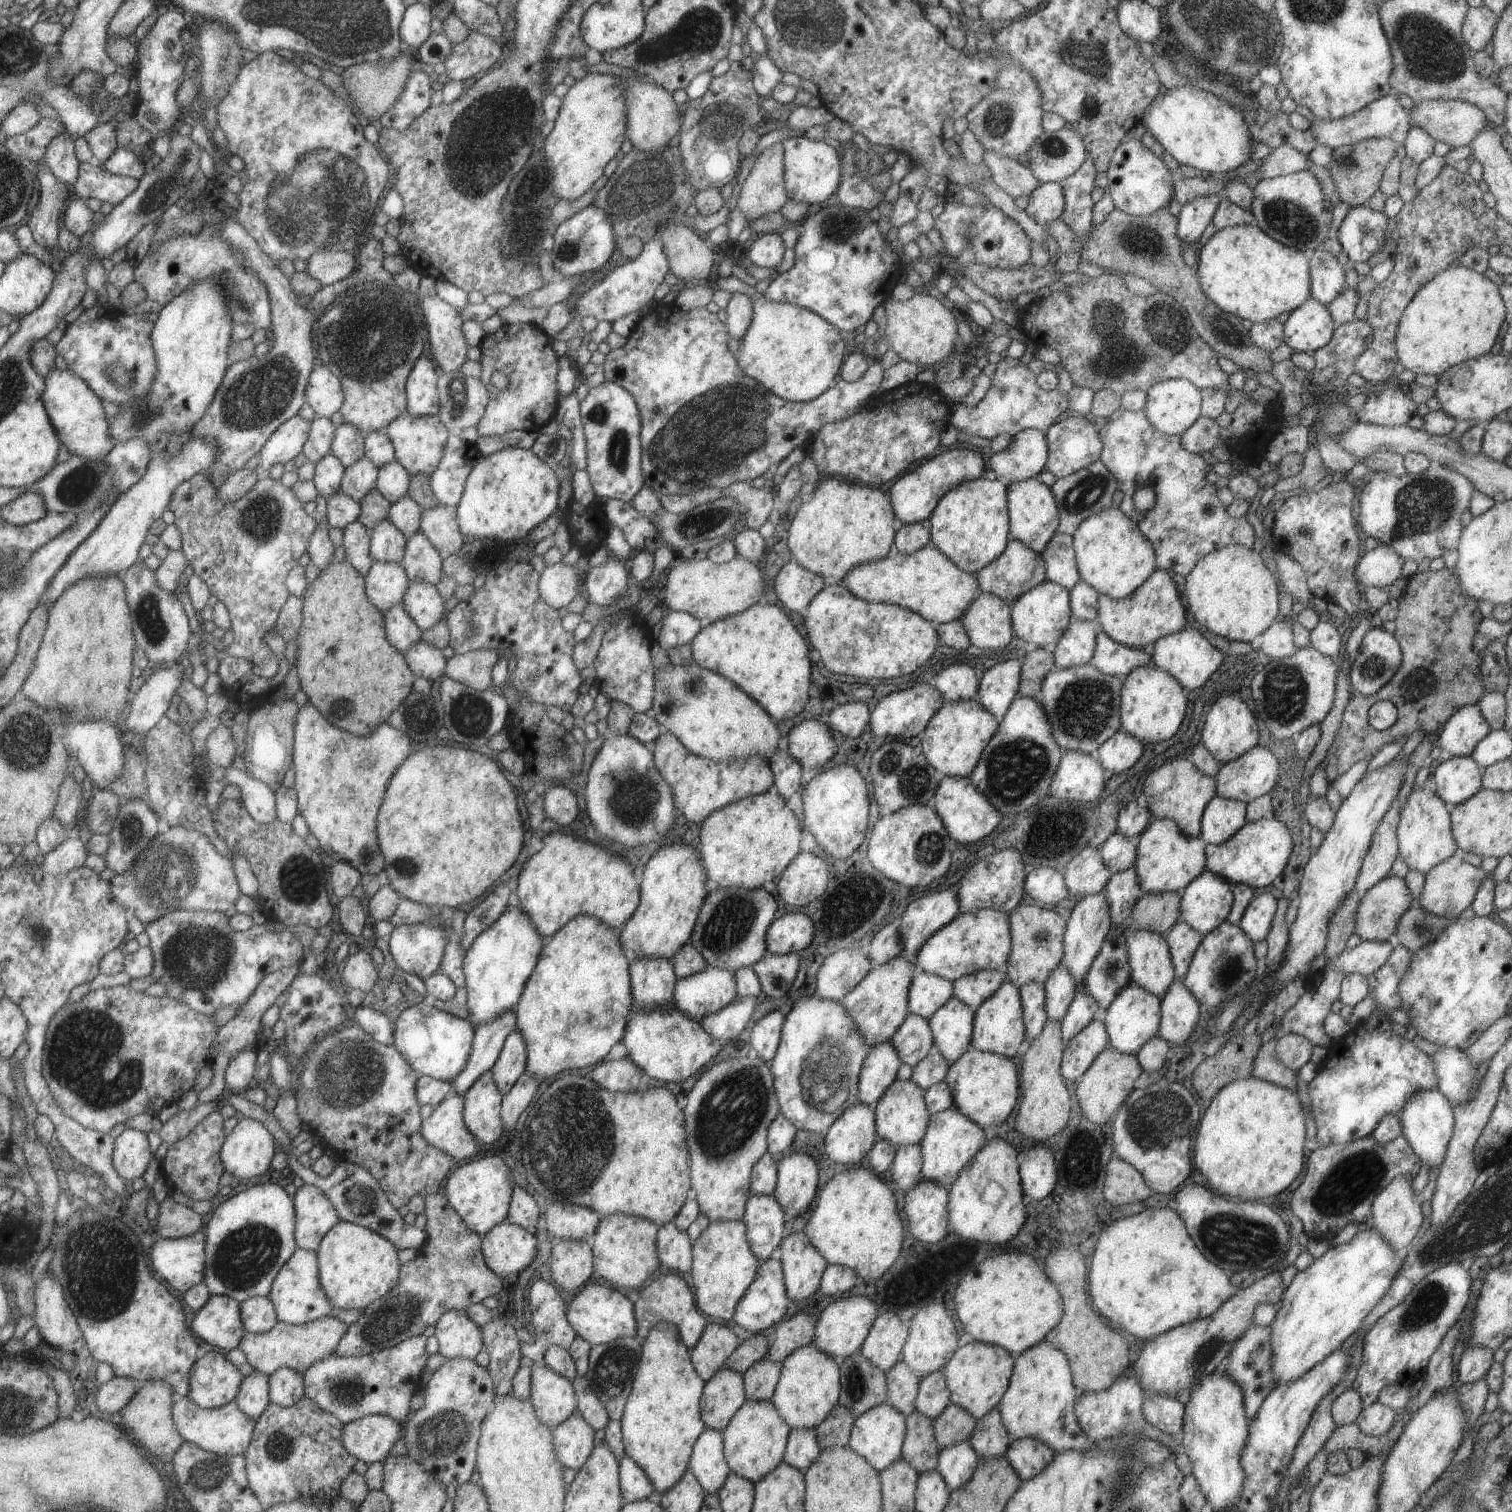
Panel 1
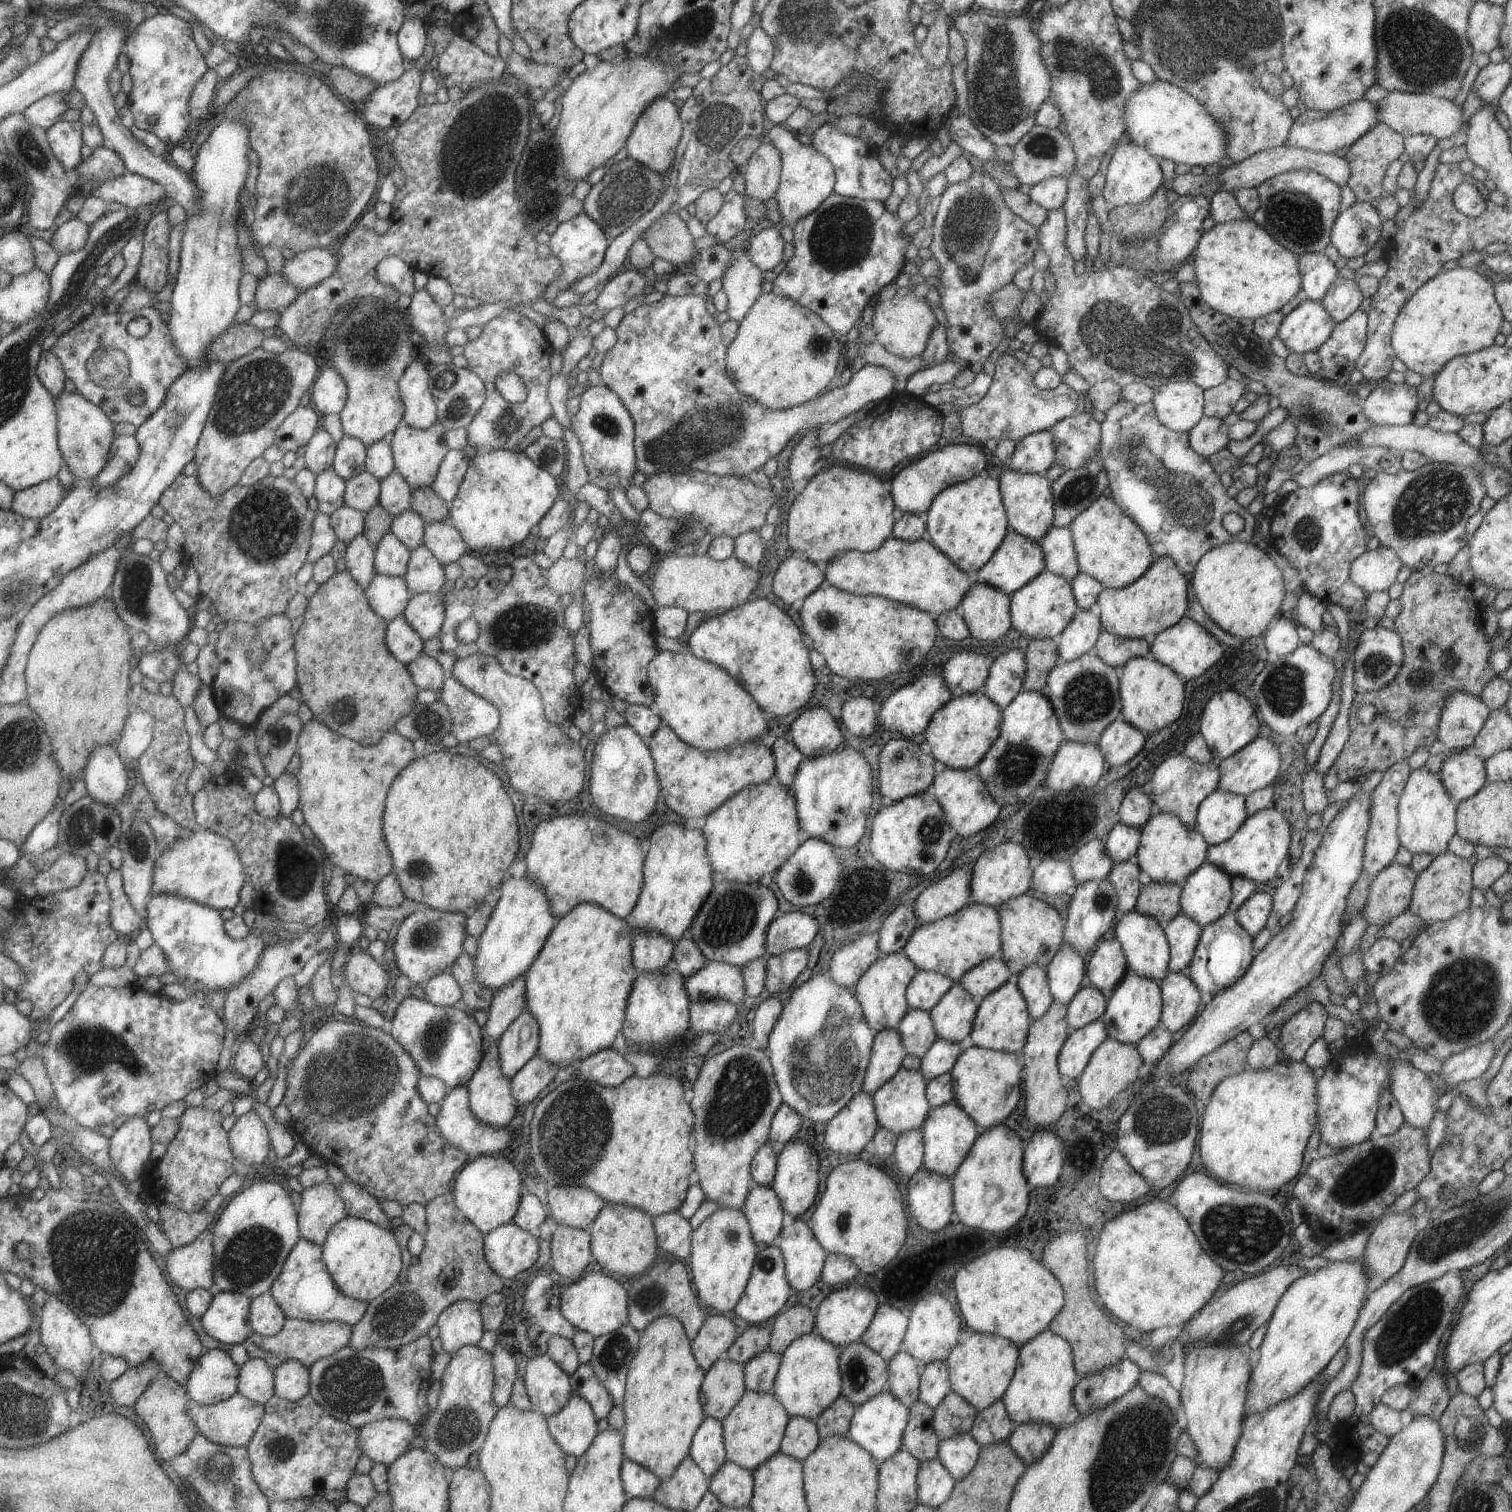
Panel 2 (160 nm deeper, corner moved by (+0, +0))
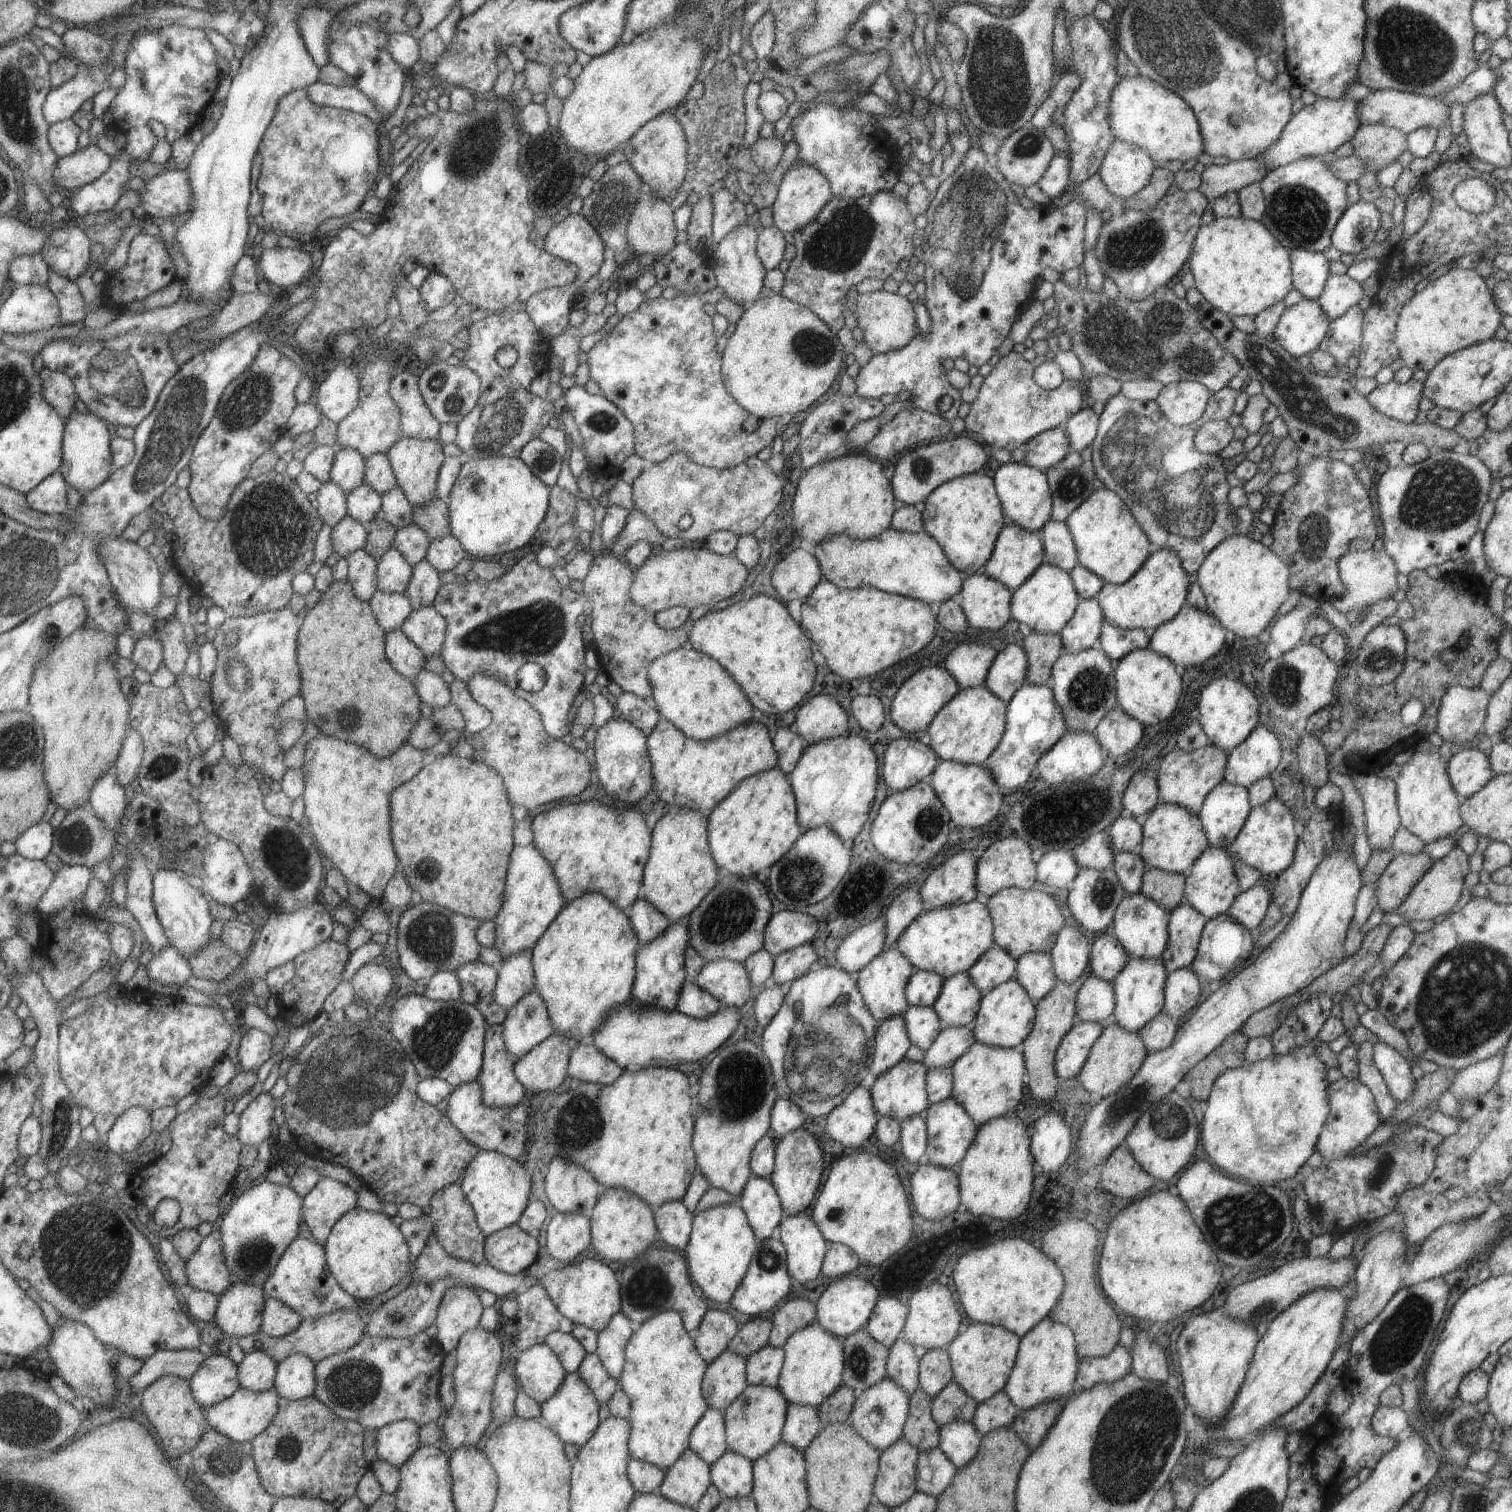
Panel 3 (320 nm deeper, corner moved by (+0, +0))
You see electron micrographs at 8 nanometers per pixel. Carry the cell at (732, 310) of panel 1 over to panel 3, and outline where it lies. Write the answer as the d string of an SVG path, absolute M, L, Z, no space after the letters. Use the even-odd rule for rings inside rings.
M746 223L731 228L711 252L712 269L716 278L716 286L723 289L727 298L737 304L747 307L758 298L759 290L763 286L766 268L756 255L756 238L758 229Z

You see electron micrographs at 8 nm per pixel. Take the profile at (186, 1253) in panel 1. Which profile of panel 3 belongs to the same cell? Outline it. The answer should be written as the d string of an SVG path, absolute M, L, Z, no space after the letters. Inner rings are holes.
M217 1230L202 1238L197 1250L184 1261L186 1279L195 1289L219 1296L231 1284L229 1269L225 1266L221 1235Z

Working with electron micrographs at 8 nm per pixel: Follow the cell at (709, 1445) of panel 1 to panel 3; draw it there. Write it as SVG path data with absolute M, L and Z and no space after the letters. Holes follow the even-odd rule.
M707 1407L690 1430L688 1443L689 1448L708 1465L716 1461L727 1450L723 1412Z

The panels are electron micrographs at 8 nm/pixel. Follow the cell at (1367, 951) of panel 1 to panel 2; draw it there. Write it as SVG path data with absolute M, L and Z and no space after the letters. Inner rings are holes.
M1376 937L1369 949L1360 949L1360 959L1367 974L1391 970L1401 954L1400 943L1381 937Z

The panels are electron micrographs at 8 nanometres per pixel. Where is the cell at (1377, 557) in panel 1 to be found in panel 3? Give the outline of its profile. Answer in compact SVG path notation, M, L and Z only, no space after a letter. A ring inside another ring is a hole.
M1367 549L1366 551L1353 550L1353 552L1345 553L1338 560L1338 573L1344 586L1343 592L1339 596L1331 597L1328 601L1337 612L1342 612L1344 615L1354 609L1363 614L1371 605L1392 597L1395 590L1398 589L1396 581L1398 570L1385 549L1377 552Z

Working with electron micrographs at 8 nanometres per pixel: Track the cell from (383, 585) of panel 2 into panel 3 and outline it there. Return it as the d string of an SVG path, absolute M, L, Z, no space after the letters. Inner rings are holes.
M377 588L368 603L384 634L399 629L412 611L412 606L405 594L386 593Z

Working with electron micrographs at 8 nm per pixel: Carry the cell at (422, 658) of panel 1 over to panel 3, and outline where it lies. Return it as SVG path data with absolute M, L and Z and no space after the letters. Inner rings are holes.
M421 669L411 681L421 703L429 705L432 709L450 703L450 688L438 675Z

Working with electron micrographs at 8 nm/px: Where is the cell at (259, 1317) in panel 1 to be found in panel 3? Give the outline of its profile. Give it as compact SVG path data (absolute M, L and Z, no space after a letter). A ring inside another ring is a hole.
M266 1297L260 1331L270 1337L282 1337L293 1332L302 1320L302 1316L280 1300Z

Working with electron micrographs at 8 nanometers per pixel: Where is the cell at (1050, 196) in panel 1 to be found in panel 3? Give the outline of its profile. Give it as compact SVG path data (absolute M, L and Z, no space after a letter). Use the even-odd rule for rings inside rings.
M1055 150L1045 172L1036 184L1051 200L1070 186L1069 171L1069 152Z

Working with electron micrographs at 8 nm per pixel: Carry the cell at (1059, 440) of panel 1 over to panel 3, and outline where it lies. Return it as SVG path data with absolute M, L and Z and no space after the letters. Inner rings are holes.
M1085 407L1062 424L1072 451L1079 453L1087 445L1091 446L1097 432L1098 422L1098 416L1091 407Z

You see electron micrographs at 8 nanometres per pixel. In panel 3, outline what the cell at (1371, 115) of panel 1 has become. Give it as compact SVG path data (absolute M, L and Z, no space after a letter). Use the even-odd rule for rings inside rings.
M1343 97L1316 98L1312 104L1305 105L1296 114L1291 115L1277 140L1262 153L1257 154L1256 159L1262 161L1266 170L1270 171L1298 158L1327 156L1333 154L1338 146L1349 141L1359 126L1355 101Z

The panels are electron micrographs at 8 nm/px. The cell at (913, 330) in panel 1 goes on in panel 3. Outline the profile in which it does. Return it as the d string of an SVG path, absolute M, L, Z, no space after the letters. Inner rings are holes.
M883 289L858 295L853 316L857 328L862 331L863 342L873 354L897 350L918 332L912 303L898 293L889 293Z

